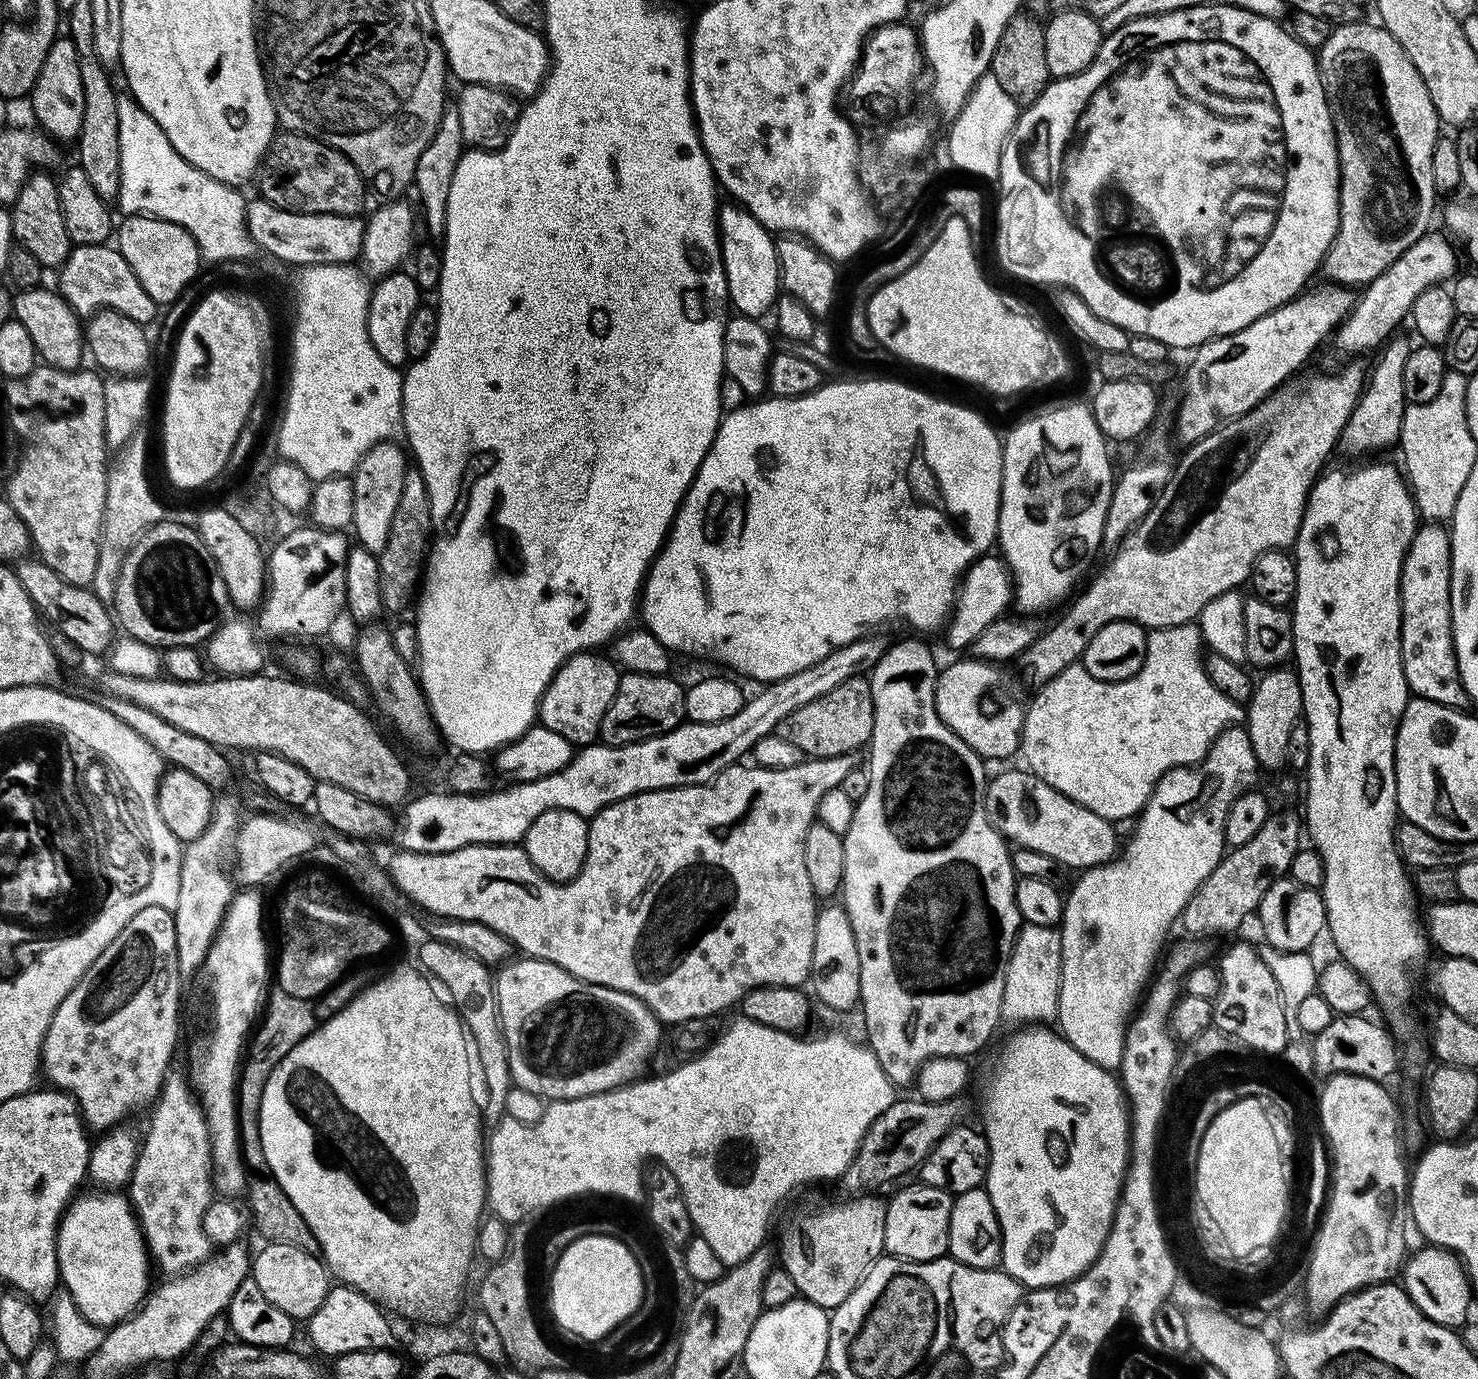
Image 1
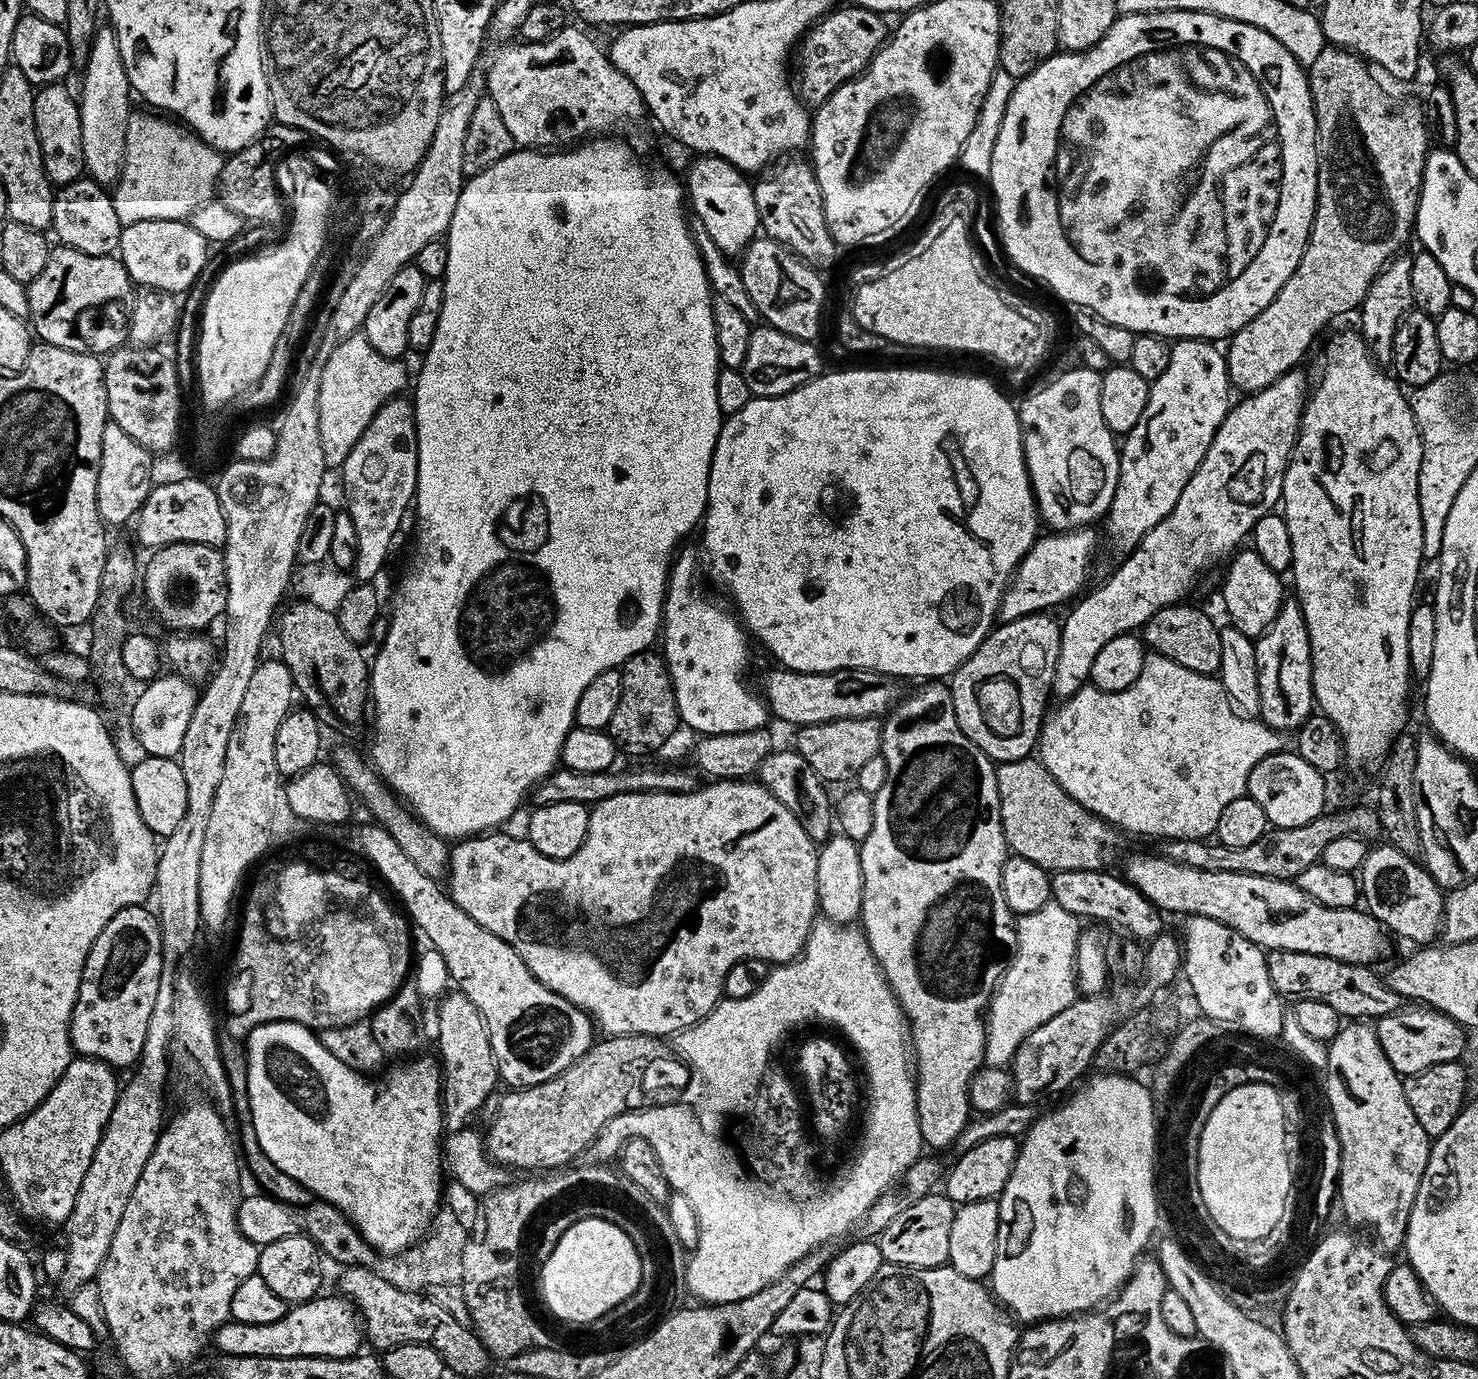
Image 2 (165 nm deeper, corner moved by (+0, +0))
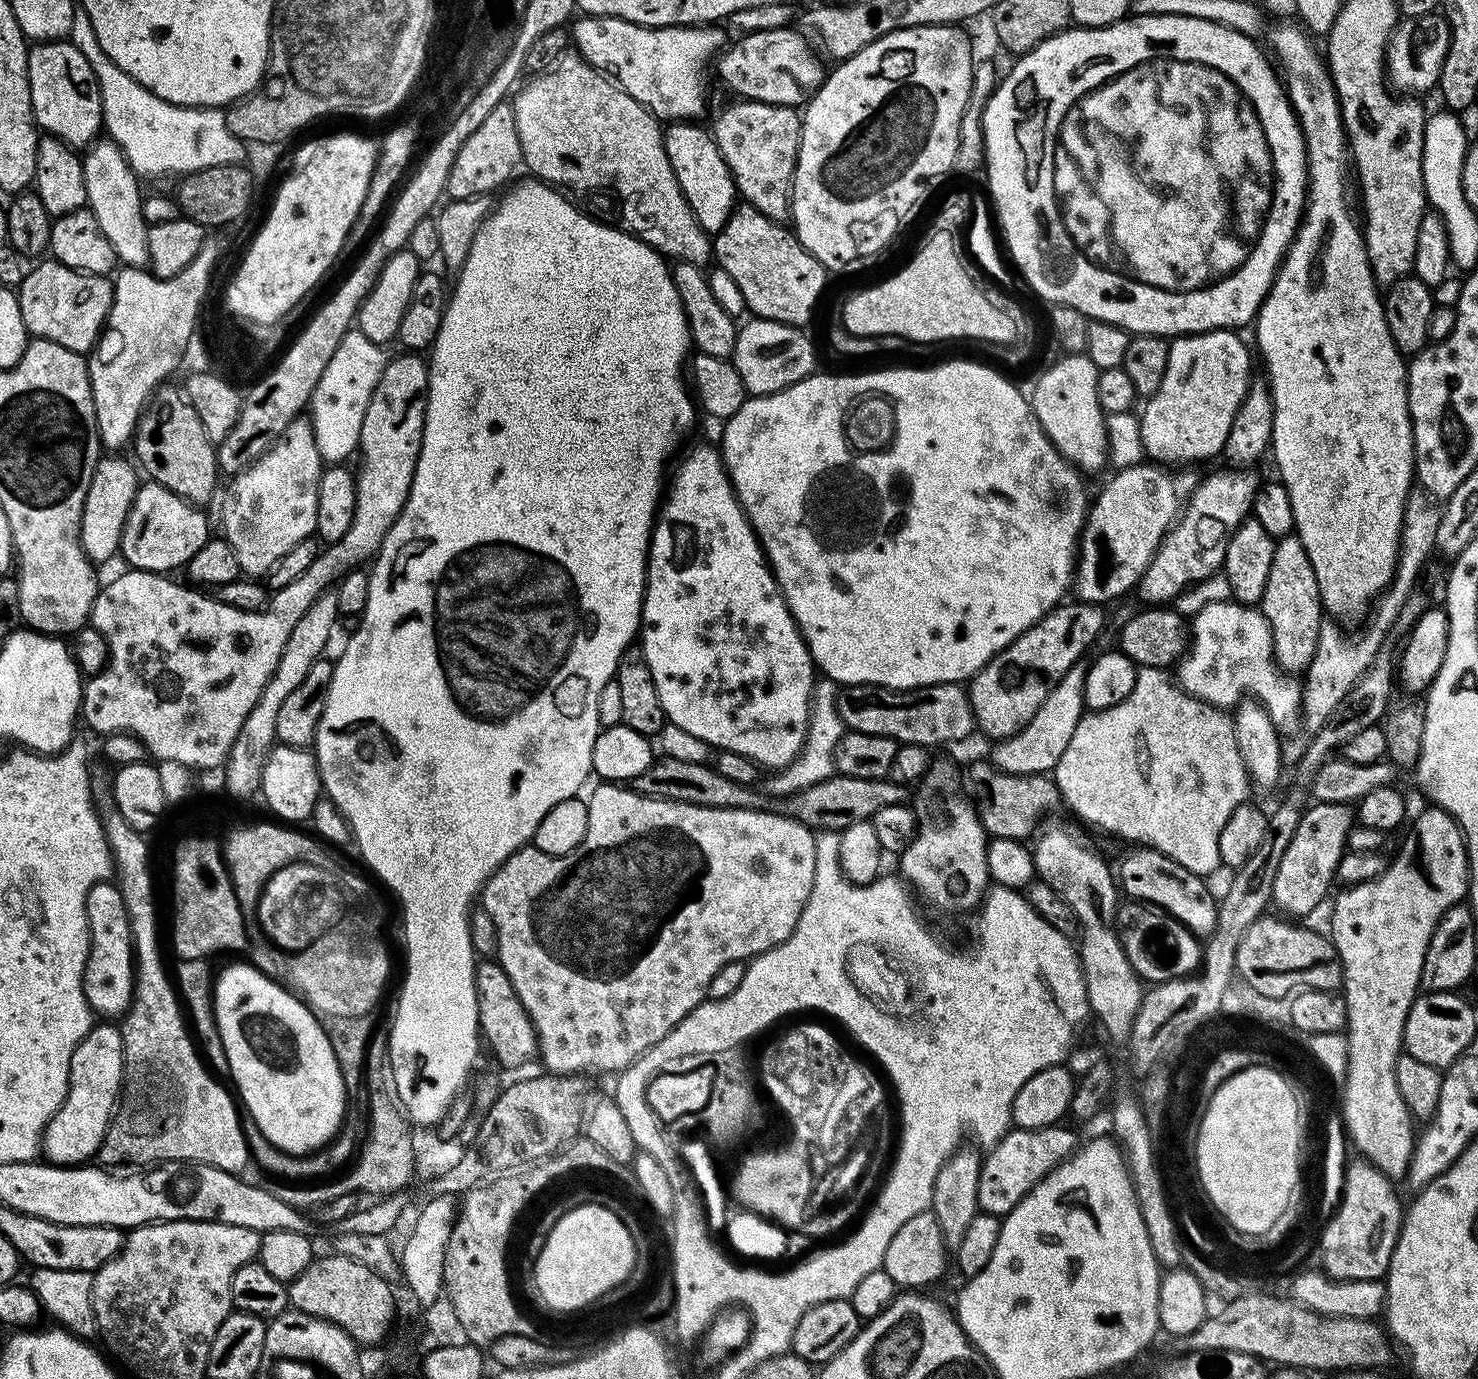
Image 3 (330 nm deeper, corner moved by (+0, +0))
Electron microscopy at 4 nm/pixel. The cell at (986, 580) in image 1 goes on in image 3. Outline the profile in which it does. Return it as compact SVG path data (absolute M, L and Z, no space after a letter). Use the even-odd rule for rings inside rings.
M1155 462L1130 465L1119 469L1097 496L1095 493L1074 565L1074 592L1076 588L1081 601L1104 606L1107 600L1116 600L1139 585L1164 535L1182 511L1182 498L1191 496L1198 483L1195 471L1177 471L1176 480L1168 472Z

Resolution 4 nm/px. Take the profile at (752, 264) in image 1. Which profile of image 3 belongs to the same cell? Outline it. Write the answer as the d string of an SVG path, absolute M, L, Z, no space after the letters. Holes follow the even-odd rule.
M672 122L663 129L666 158L670 158L670 166L674 166L674 174L682 186L682 194L686 194L686 202L690 202L690 210L694 210L706 231L715 234L732 217L738 204L738 193L732 172L726 166L711 131L698 125L696 122Z

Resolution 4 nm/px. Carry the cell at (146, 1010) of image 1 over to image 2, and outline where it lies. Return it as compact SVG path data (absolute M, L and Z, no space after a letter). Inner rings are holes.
M135 904L118 910L110 922L98 934L94 946L84 963L78 986L78 998L74 1002L68 1034L73 1053L77 1057L101 1060L113 1070L131 1069L139 1061L142 1046L146 1042L146 1022L154 1010L154 998L158 998L158 982L166 967L164 943L160 937L160 921L147 907Z

